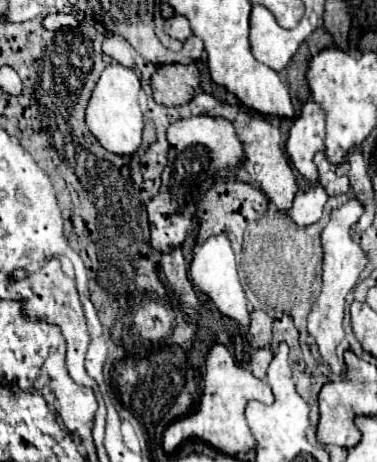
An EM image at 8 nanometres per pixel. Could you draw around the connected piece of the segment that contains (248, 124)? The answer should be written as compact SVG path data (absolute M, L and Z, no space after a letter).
M197 93L191 103L191 113L193 115L221 115L225 117L227 121L233 123L235 131L237 131L237 137L239 141L243 143L245 147L245 153L247 153L247 161L245 161L245 169L247 173L261 185L263 193L277 205L279 211L289 211L289 207L293 205L293 197L297 193L296 176L289 165L289 159L287 159L287 153L281 145L281 133L277 127L273 127L269 121L261 119L261 117L255 117L257 113L251 113L239 105L227 105L227 103L219 103L213 95L209 93Z

